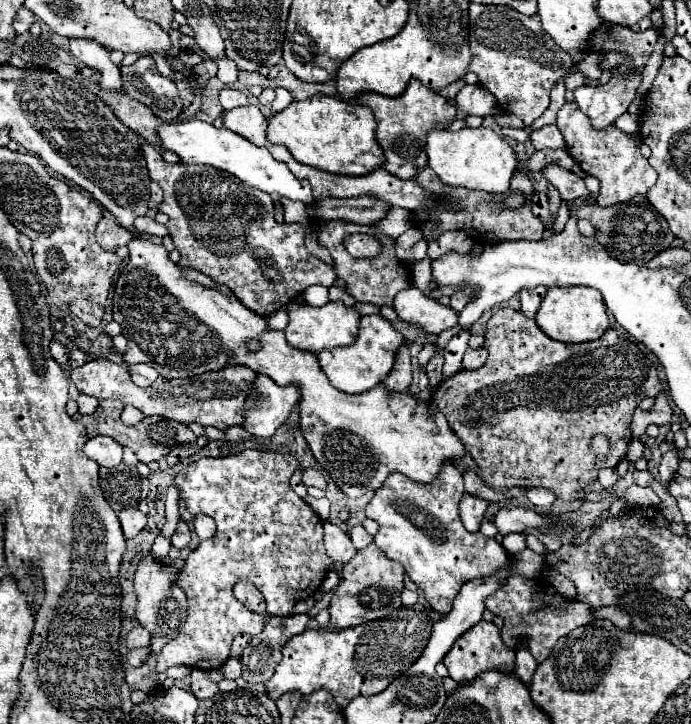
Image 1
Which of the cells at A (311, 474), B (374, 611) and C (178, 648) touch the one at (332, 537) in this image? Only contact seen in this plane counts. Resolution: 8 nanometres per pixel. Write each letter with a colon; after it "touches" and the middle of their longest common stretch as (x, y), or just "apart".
A: apart
B: touches (350, 559)
C: touches (324, 545)

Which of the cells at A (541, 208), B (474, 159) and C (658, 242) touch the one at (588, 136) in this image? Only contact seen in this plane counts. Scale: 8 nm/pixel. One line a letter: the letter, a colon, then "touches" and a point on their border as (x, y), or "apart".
A: apart
B: apart
C: touches (619, 202)

